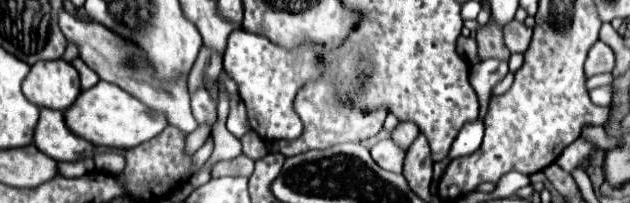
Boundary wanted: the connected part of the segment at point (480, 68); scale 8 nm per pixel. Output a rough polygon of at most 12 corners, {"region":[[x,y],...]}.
{"region":[[499,58],[471,66],[469,82],[487,112],[493,86],[509,72]]}

